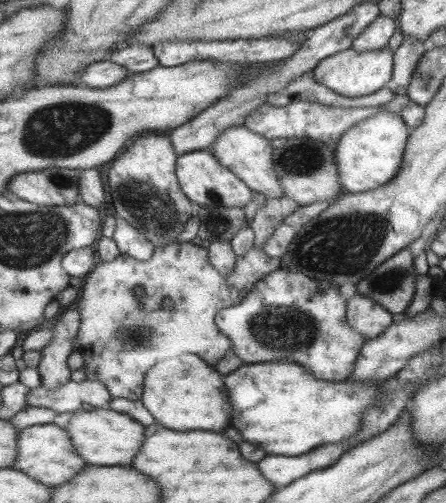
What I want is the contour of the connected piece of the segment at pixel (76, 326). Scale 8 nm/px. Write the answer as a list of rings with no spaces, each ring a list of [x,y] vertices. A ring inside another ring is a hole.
[[[63,308],[63,312],[51,324],[55,329],[55,338],[43,350],[45,357],[39,369],[43,374],[43,386],[57,389],[74,379],[70,357],[76,350],[74,342],[82,330],[82,311]]]

